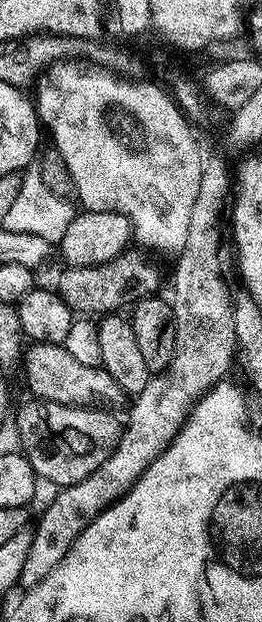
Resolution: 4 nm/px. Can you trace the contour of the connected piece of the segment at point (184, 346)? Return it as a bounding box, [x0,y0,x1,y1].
[19,163,239,589]

